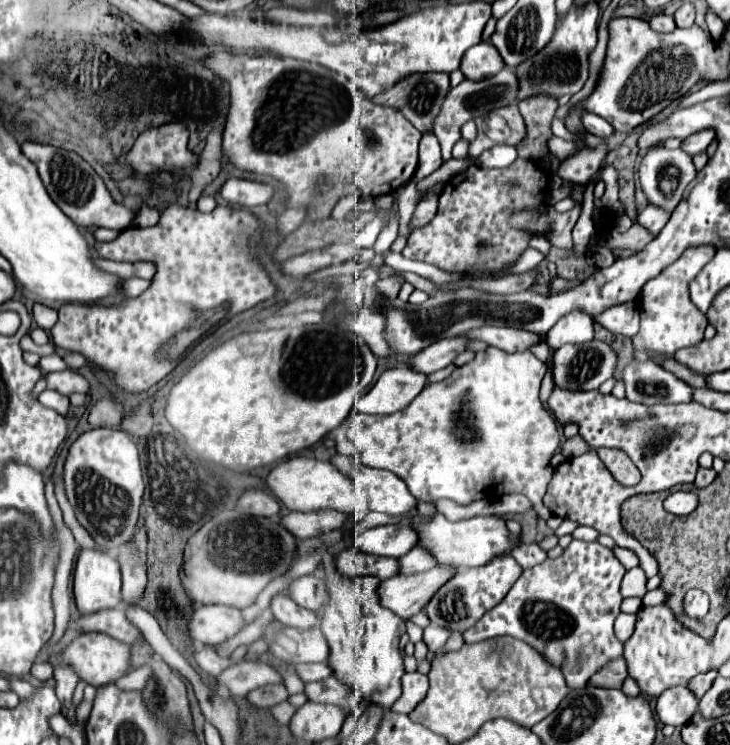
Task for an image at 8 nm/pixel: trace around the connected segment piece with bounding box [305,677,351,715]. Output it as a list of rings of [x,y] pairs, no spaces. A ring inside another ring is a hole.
[[[327,677],[327,679],[323,679],[323,681],[307,683],[307,685],[305,685],[307,701],[311,701],[311,703],[337,705],[337,707],[345,709],[347,715],[351,715],[351,707],[349,707],[349,703],[347,703],[349,693],[351,693],[351,687],[347,687],[345,683],[337,681],[335,677]]]

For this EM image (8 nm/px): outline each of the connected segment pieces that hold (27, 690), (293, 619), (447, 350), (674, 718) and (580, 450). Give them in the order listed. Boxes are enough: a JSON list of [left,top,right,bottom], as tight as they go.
[[9,677,35,701],[271,595,319,629],[409,337,467,375],[655,687,697,727],[561,435,587,457]]

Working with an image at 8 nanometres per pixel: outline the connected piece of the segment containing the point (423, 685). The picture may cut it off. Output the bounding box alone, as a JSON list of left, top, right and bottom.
[391,673,429,713]

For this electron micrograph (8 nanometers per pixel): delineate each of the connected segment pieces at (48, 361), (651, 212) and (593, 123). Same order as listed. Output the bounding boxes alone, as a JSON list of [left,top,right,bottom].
[[39,353,67,373],[639,205,671,235],[581,113,613,139]]

